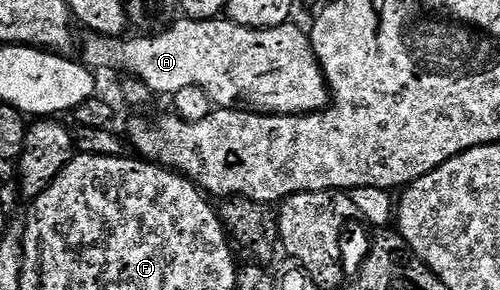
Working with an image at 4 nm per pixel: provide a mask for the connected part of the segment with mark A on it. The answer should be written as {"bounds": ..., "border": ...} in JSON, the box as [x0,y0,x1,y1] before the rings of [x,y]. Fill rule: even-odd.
{"bounds":[79,16,331,114],"border":[[[181,16],[181,19],[178,20],[177,23],[174,24],[173,27],[170,28],[170,30],[165,30],[162,29],[160,32],[162,34],[157,34],[154,36],[154,38],[129,38],[130,36],[110,36],[107,34],[103,34],[100,32],[89,32],[86,33],[84,36],[86,37],[85,39],[82,40],[80,39],[79,42],[79,50],[81,46],[81,55],[79,55],[80,61],[84,63],[84,65],[92,68],[94,71],[100,72],[100,70],[128,70],[126,73],[131,76],[136,76],[137,78],[141,79],[150,87],[150,89],[153,91],[154,95],[161,96],[161,94],[166,94],[166,96],[172,96],[175,94],[178,94],[180,90],[183,88],[191,88],[192,86],[199,86],[206,90],[208,92],[210,98],[213,99],[214,103],[218,107],[221,108],[233,108],[233,107],[241,107],[241,108],[248,108],[250,111],[253,112],[260,112],[263,114],[315,114],[319,110],[324,110],[326,107],[330,105],[331,102],[331,89],[329,87],[328,82],[325,79],[325,73],[324,71],[321,70],[321,59],[317,58],[315,56],[315,52],[313,51],[313,44],[310,38],[310,35],[308,33],[305,34],[303,31],[300,30],[299,27],[293,26],[294,24],[286,24],[283,26],[276,26],[275,28],[267,28],[266,30],[256,30],[255,28],[247,28],[246,26],[240,26],[239,24],[235,24],[234,22],[226,20],[224,17],[219,17],[219,18],[206,18],[204,20],[200,18],[190,18],[188,16]]]}

